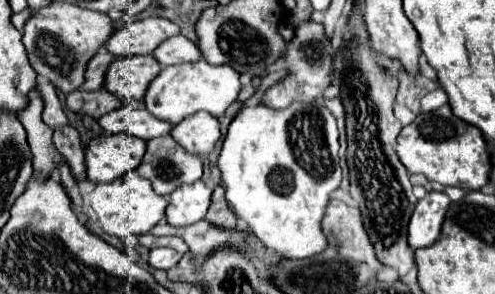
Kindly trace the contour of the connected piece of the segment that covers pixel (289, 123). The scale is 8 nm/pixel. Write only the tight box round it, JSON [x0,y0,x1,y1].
[218,101,342,259]

